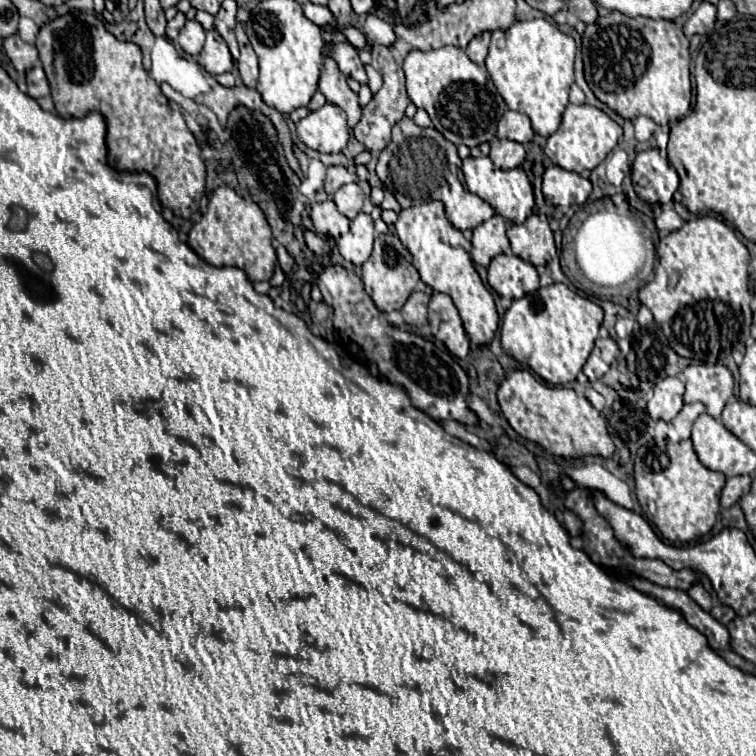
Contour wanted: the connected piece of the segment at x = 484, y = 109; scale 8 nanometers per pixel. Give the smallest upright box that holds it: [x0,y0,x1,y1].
[403,46,507,148]

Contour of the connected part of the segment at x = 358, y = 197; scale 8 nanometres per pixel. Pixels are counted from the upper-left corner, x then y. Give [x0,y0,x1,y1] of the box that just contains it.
[333,182,365,220]

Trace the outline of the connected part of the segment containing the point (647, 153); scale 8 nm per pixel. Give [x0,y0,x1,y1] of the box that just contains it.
[631,148,680,204]

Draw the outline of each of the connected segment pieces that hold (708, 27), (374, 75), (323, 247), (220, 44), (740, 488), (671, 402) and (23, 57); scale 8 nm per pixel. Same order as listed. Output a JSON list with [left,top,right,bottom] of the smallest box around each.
[[683,2,717,38],[365,66,383,94],[303,230,327,256],[199,30,233,74],[721,476,751,508],[647,378,685,420],[3,34,37,72]]

